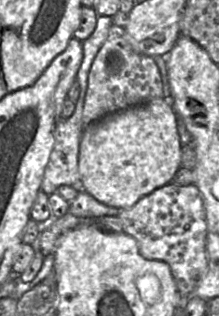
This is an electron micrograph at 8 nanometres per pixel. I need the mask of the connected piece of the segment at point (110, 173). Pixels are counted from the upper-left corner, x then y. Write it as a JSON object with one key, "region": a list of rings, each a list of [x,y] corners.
{"region":[[[154,99],[109,114],[84,128],[78,160],[81,190],[107,206],[119,210],[128,209],[154,190],[171,183],[181,167],[181,147],[177,130],[177,113],[168,99]]]}

